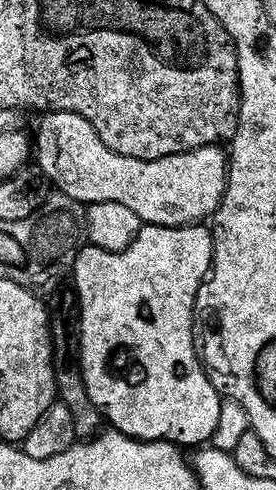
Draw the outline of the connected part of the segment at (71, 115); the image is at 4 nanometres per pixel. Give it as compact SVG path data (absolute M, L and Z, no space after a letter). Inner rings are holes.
M52 110L45 113L44 118L40 122L40 143L34 146L34 162L41 174L48 177L49 183L53 187L56 186L64 194L69 194L76 202L84 202L83 204L91 204L94 202L113 202L114 204L126 204L126 208L130 208L130 212L134 212L134 216L138 216L141 223L150 226L190 226L193 224L203 223L205 220L211 219L215 214L218 204L224 195L224 178L228 175L228 160L225 151L219 145L203 146L202 148L194 148L187 150L181 154L171 154L170 156L162 156L161 158L135 158L134 156L122 156L118 152L114 152L110 148L106 148L106 144L102 144L102 140L98 136L98 132L94 132L92 124L85 120L82 116L78 116L75 112L66 112L65 110Z

